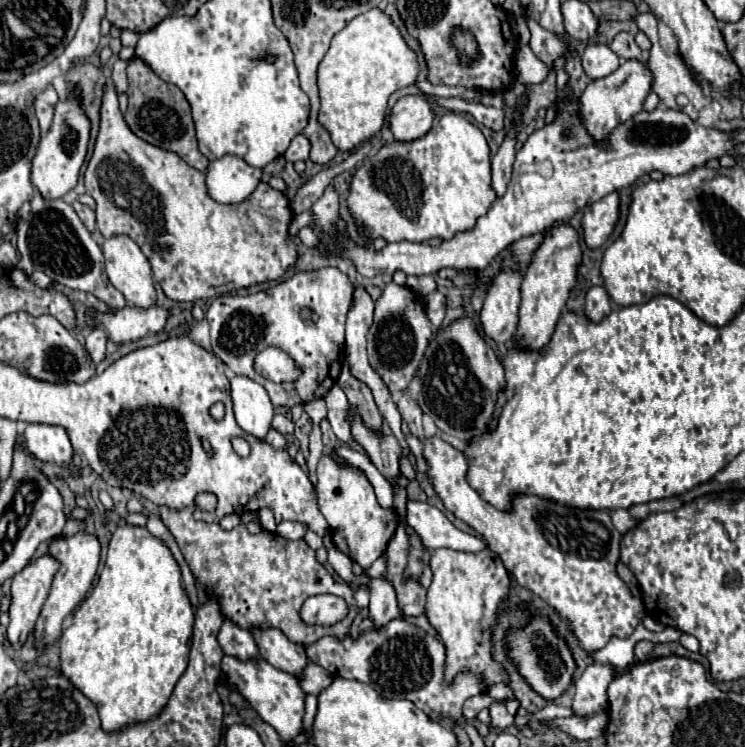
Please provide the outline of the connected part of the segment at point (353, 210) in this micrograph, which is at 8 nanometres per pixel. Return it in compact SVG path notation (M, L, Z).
M446 113L424 137L414 141L392 141L366 157L352 173L348 187L348 211L358 233L368 241L378 237L392 241L428 241L452 239L454 233L472 229L476 219L486 215L496 195L490 187L490 149L478 127L460 113Z

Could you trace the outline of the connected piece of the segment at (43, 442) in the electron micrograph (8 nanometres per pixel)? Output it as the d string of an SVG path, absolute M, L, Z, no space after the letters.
M28 425L22 435L28 453L38 461L68 461L74 453L66 429L56 425Z

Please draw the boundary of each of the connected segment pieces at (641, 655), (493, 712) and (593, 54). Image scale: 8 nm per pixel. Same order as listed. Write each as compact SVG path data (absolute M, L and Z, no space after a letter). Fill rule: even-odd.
M638 641L636 649L634 649L634 661L648 661L648 659L656 659L662 655L680 655L680 657L688 657L692 661L698 661L707 668L709 662L700 655L700 653L690 653L686 651L682 645L676 643L652 643L652 641Z
M492 703L488 709L490 709L490 721L492 721L492 725L494 725L494 727L504 729L504 727L512 725L514 717L508 713L506 705L502 705L502 703Z
M602 43L588 45L582 55L582 67L590 79L600 79L610 75L618 69L618 65L620 65L618 55L608 45Z

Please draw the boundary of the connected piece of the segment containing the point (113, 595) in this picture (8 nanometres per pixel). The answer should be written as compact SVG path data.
M118 527L112 535L108 559L96 587L74 611L72 625L62 633L62 673L96 703L104 731L118 731L122 725L148 721L166 705L176 681L188 665L192 625L194 609L182 585L180 565L172 557L170 547L162 539L154 537L146 527Z

